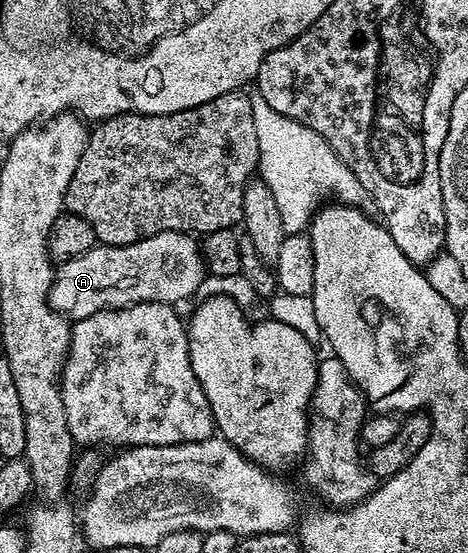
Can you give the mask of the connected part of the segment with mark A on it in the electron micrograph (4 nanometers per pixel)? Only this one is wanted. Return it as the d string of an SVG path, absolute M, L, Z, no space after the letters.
M158 233L128 245L100 245L62 262L51 279L51 308L68 318L80 321L102 309L121 309L124 304L136 305L142 301L176 303L191 297L205 278L205 262L200 242L191 233Z

